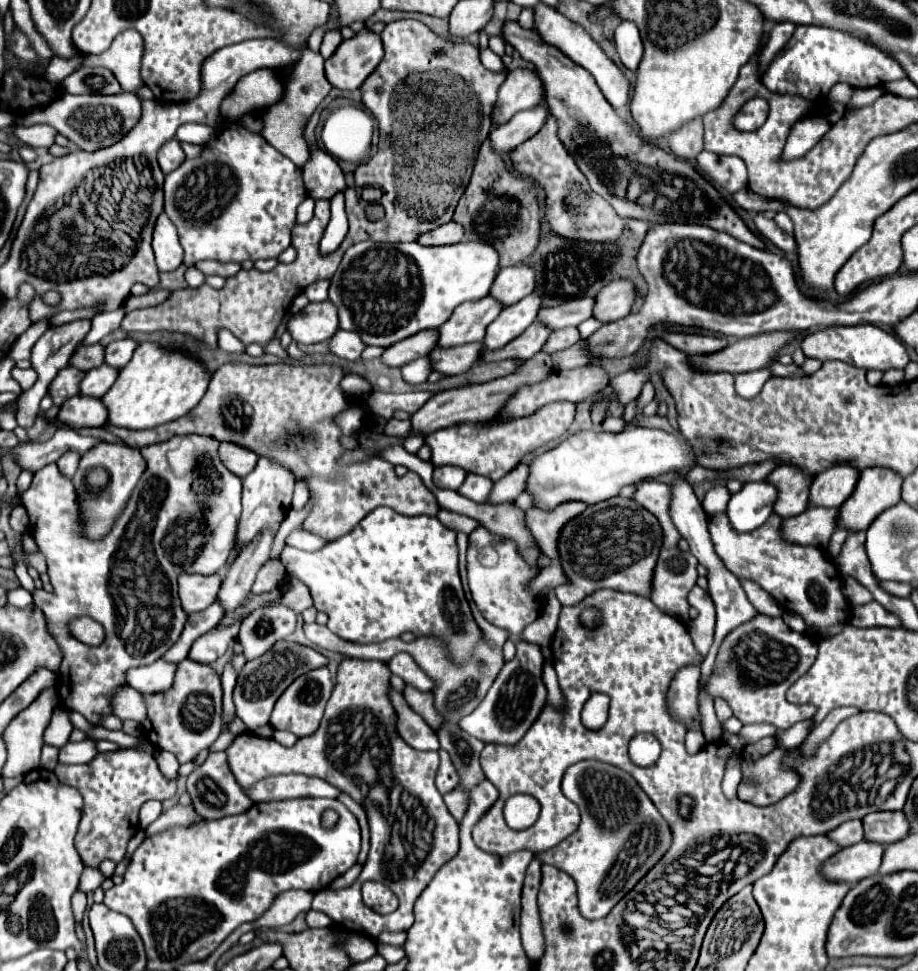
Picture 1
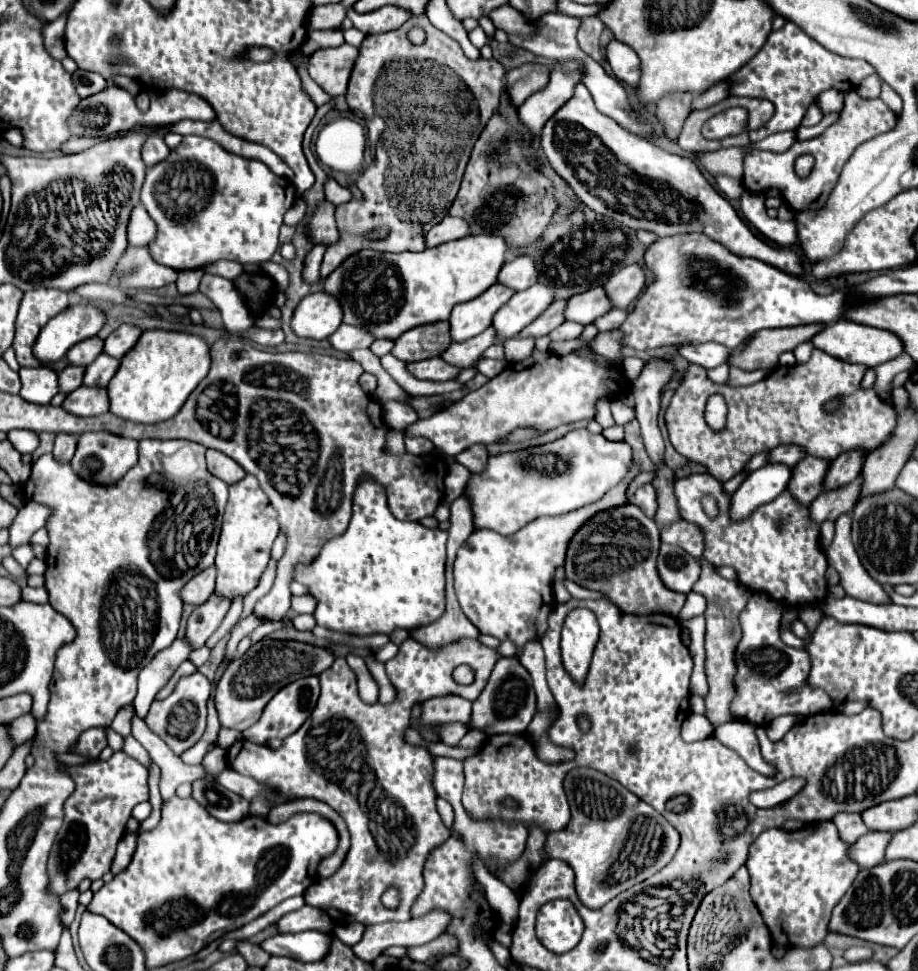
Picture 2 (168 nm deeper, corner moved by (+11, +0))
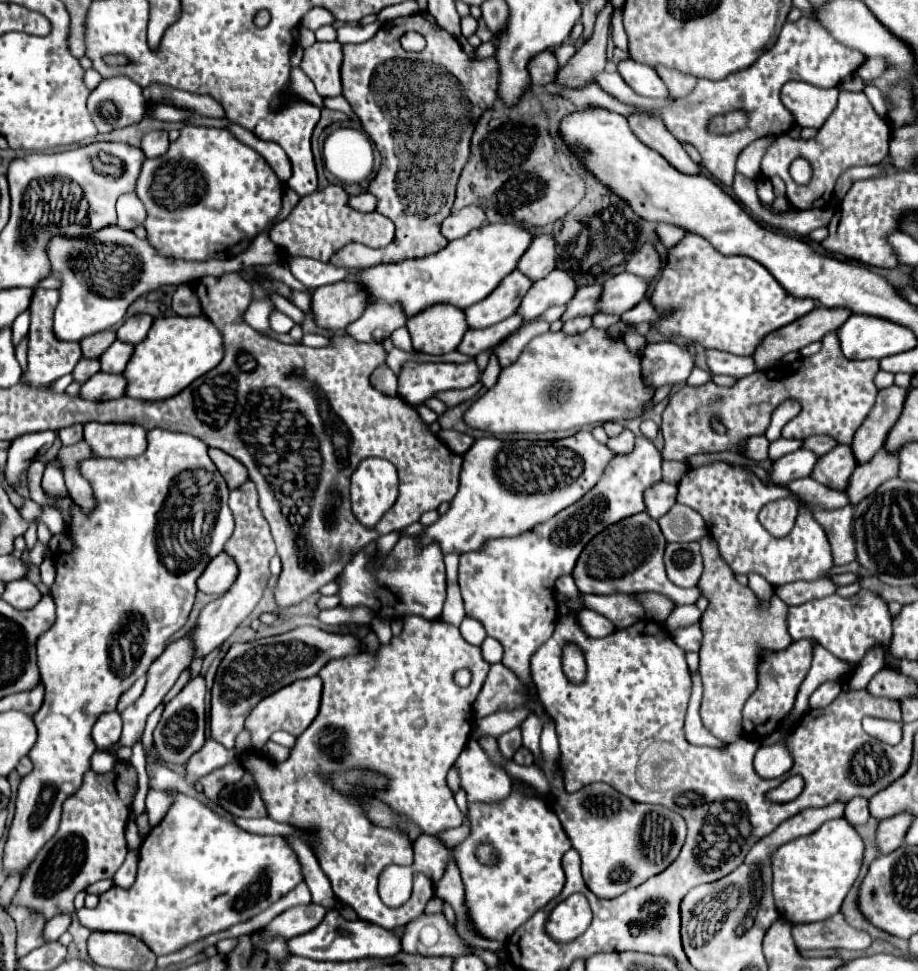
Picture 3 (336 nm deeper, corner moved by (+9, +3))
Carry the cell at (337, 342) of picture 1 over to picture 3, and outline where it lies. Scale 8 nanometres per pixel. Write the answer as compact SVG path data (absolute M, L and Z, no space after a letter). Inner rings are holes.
M375 302L371 304L359 320L347 326L347 334L361 342L381 342L391 336L397 328L405 326L407 316L401 304Z

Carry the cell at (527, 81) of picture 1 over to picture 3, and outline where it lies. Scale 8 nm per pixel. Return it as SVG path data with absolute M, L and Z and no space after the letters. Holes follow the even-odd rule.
M541 52L537 54L531 64L529 64L529 72L531 72L531 80L535 86L543 86L555 80L557 72L559 72L559 64L553 52Z

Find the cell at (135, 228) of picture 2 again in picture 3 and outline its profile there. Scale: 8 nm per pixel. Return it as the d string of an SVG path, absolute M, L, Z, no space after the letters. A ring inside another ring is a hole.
M121 194L117 200L117 216L119 216L117 224L121 228L133 230L137 224L143 224L147 214L137 194Z

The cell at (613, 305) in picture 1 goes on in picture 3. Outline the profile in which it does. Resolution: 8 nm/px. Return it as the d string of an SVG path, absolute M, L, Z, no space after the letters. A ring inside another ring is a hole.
M645 244L645 246L637 252L635 260L627 264L625 270L627 270L627 272L635 272L637 276L649 276L649 280L653 280L653 278L657 276L659 268L661 268L661 258L659 258L655 246L653 246L653 244Z

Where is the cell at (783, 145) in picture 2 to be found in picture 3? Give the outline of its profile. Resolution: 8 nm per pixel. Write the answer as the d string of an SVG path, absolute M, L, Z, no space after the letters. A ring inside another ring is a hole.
M773 136L755 140L751 146L747 146L737 158L737 172L741 172L743 176L747 176L751 180L761 178L761 158L763 158L763 152L767 150L767 144L771 140L773 140Z

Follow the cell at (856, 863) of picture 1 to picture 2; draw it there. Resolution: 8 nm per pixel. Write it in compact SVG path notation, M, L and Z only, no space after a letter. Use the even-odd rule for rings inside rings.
M869 831L861 839L857 839L857 843L849 845L849 859L857 863L861 869L871 869L883 861L889 839L891 839L891 833Z

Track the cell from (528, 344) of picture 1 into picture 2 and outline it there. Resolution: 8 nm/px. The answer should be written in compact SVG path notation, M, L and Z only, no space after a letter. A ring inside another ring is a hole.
M553 301L531 325L527 325L519 337L533 337L533 339L539 339L547 333L551 333L555 327L559 327L565 319L563 319L563 307L565 307L565 301Z

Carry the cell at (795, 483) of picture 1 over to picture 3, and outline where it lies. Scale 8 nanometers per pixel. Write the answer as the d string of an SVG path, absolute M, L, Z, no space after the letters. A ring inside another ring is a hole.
M839 444L827 456L819 458L819 468L815 468L811 478L833 490L845 490L855 466L857 460L853 456L853 448L847 444Z

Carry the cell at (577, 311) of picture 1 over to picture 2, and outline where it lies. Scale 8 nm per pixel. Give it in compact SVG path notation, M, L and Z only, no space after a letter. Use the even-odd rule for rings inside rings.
M591 287L585 293L573 295L565 305L565 319L581 325L589 325L611 309L611 303L601 287Z

